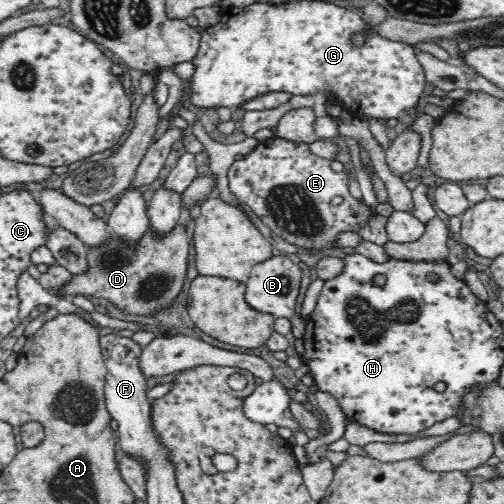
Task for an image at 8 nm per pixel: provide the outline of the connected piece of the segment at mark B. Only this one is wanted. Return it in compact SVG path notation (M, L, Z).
M274 255L256 264L252 268L250 278L245 283L245 300L259 312L267 312L274 317L288 318L292 323L292 333L296 338L302 338L305 333L305 318L296 312L296 298L300 290L301 270L286 255Z

